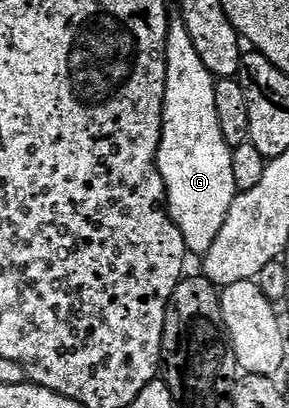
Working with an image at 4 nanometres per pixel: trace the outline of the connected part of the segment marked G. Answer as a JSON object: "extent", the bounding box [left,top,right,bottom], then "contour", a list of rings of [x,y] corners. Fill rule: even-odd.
{"extent":[155,19,237,255],"contour":[[[175,19],[168,24],[166,54],[167,90],[163,100],[163,134],[159,139],[155,163],[163,180],[165,205],[172,221],[181,231],[188,250],[192,254],[202,255],[213,245],[213,239],[217,239],[229,215],[229,207],[233,207],[237,196],[231,158],[233,149],[225,143],[225,135],[221,135],[221,123],[217,119],[216,78],[211,76],[205,63],[201,63],[201,55],[197,55],[197,47],[193,47],[193,39],[189,39],[189,31],[183,26],[182,20]]]}

